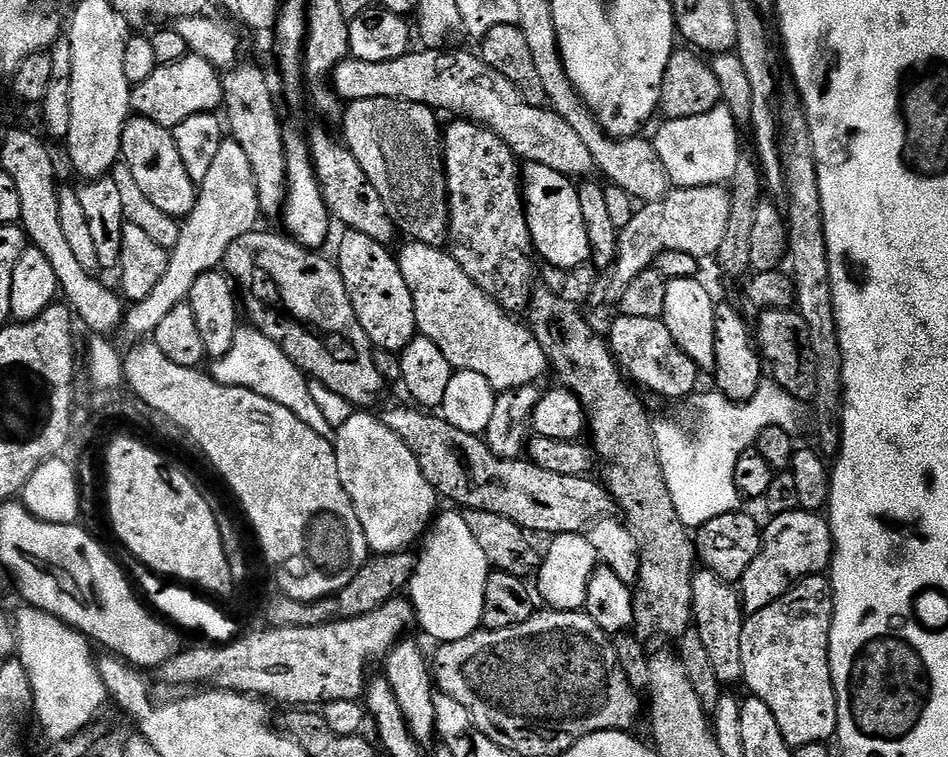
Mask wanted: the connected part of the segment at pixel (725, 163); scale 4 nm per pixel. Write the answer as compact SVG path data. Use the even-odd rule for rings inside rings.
M725 106L698 114L694 118L664 120L654 135L656 153L666 166L668 179L677 188L727 185L733 178L742 149L741 129L734 114Z

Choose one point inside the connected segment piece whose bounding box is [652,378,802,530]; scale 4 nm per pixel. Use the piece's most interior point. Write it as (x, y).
(698, 466)

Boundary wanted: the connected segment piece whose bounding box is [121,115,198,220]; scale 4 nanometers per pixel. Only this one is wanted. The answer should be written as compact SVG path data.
M138 115L129 117L123 128L121 157L123 163L130 167L130 172L137 179L141 191L144 191L158 210L179 220L189 215L195 206L198 188L179 157L171 129Z

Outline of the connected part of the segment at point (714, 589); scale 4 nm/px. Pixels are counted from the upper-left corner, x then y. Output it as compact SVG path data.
M701 567L692 576L692 618L694 631L706 645L714 674L718 674L721 685L740 684L744 679L742 668L742 630L746 613L740 603L740 593L733 585L727 584L718 574Z

